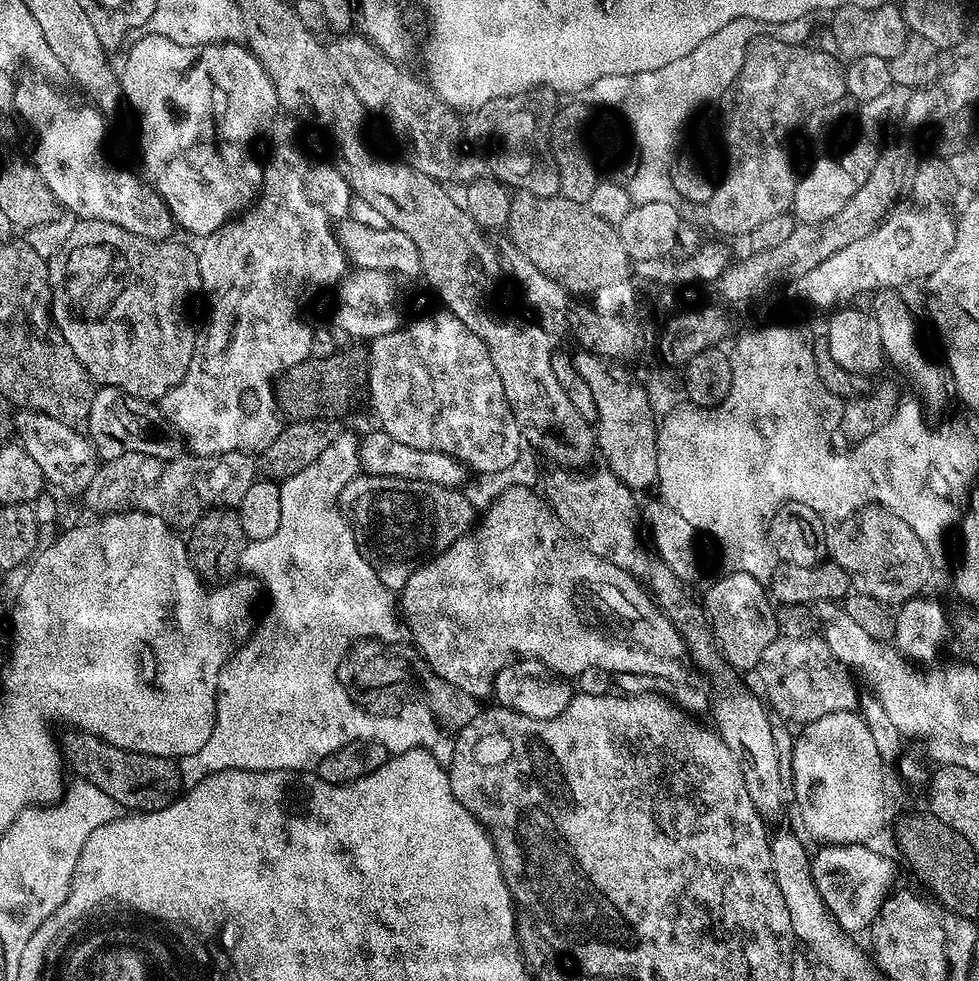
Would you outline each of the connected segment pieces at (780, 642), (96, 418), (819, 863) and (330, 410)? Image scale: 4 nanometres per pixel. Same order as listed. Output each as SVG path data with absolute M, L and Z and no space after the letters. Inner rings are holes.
M809 634L798 638L780 636L770 642L770 646L762 650L761 660L757 662L755 671L760 672L760 680L764 683L763 695L771 711L777 717L789 716L796 726L803 726L826 714L846 712L857 707L858 692L850 685L843 684L832 667L832 652L826 646L823 636Z
M97 387L96 397L92 399L90 406L86 432L101 461L131 453L153 455L160 459L176 459L186 452L183 436L153 401L134 398L121 388Z
M865 843L824 846L811 861L813 882L827 913L837 927L848 934L869 929L890 892L890 864L886 857L868 847Z
M352 342L347 347L337 347L334 354L330 354L327 358L314 358L309 356L307 360L298 362L294 366L287 368L285 372L281 372L278 379L275 381L274 387L276 389L276 403L279 411L283 413L289 421L295 422L297 420L340 420L344 415L351 410L352 404L356 404L361 399L365 399L368 390L368 348L363 343Z

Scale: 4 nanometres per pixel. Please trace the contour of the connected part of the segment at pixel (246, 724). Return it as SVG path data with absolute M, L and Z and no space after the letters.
M341 438L330 442L326 450L322 450L320 457L314 462L310 462L302 470L295 472L279 485L281 492L282 516L279 519L278 530L270 538L261 541L245 543L244 553L240 559L240 568L245 573L251 574L260 581L261 585L272 595L272 609L268 612L268 617L264 620L264 625L257 627L248 637L246 643L236 650L230 659L222 666L221 673L216 678L216 725L202 750L198 750L193 756L181 756L178 760L178 773L180 778L180 788L187 790L198 786L208 776L213 776L216 772L226 770L246 770L247 772L265 772L266 770L286 770L287 772L303 772L315 769L326 754L334 754L342 746L352 742L352 736L374 736L376 737L376 724L368 720L368 716L352 708L352 703L346 698L346 692L342 688L338 678L339 663L344 660L347 651L351 647L352 641L360 636L392 636L396 632L396 626L400 622L398 619L398 600L394 595L393 589L386 586L385 581L374 574L374 570L362 558L362 554L356 545L354 534L350 526L344 520L340 512L340 495L342 490L355 476L361 471L360 466L360 440L347 440Z

